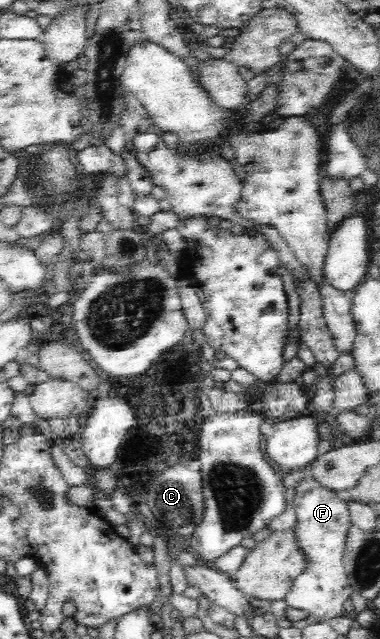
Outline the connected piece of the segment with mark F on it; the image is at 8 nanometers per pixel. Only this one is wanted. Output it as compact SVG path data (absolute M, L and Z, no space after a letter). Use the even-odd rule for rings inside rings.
M313 476L298 480L291 504L298 520L295 534L299 538L300 547L306 551L310 564L308 570L294 580L291 592L285 599L288 608L306 612L308 622L321 623L343 616L344 602L350 599L352 590L343 567L343 554L351 528L349 504L340 501L336 490L322 486Z

